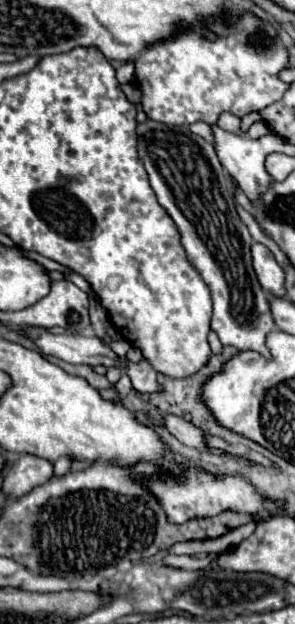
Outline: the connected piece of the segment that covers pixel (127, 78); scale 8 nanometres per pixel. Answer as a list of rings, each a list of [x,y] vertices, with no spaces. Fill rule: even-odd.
[[[127,61],[127,63],[123,63],[121,67],[117,67],[117,81],[119,83],[131,83],[131,79],[133,79],[133,63],[131,61]]]

